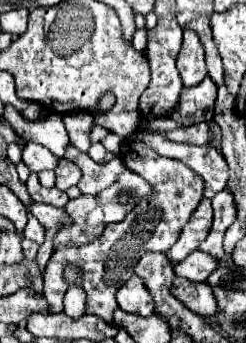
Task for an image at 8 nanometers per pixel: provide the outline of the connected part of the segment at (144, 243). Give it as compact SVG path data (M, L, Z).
M129 137L121 143L121 159L127 169L135 171L143 179L147 179L155 193L155 203L149 199L143 199L139 207L127 215L121 223L107 225L95 241L89 241L83 247L73 245L59 245L59 249L51 255L47 269L45 269L45 299L49 301L49 311L53 313L53 277L63 277L63 263L65 261L77 261L83 267L83 283L81 287L87 293L87 311L89 315L97 315L109 325L113 323L113 313L119 307L115 301L115 293L119 287L123 287L125 281L133 277L135 261L145 251L167 251L171 245L179 239L179 231L183 225L191 219L191 213L199 207L199 201L203 199L203 187L205 181L199 177L191 167L187 167L179 159L165 159L157 151L153 151L147 143L143 143L137 137Z

